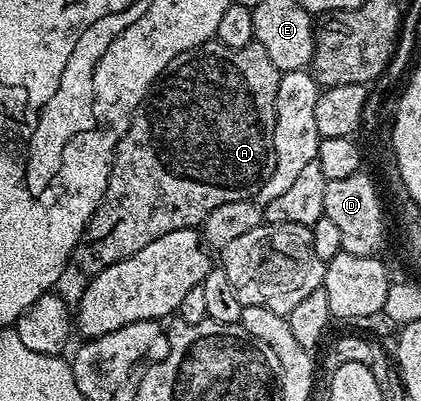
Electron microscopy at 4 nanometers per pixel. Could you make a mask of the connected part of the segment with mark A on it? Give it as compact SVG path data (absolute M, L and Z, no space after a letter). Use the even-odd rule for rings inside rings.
M218 42L200 44L194 50L186 50L178 54L166 66L166 70L156 79L152 86L152 91L144 98L143 104L132 116L130 126L126 134L118 142L116 156L112 159L112 169L110 178L106 182L106 194L102 194L102 202L94 210L90 222L82 230L80 241L76 243L76 248L72 252L71 263L76 264L80 272L85 272L85 277L97 276L102 270L114 266L114 262L122 262L142 246L150 246L154 238L162 238L162 234L170 234L170 230L182 230L183 228L196 228L203 225L206 217L218 210L218 206L226 206L226 202L238 202L239 200L250 200L256 197L262 182L270 178L270 170L274 170L274 122L276 121L276 99L278 98L278 82L282 73L276 69L274 62L270 62L270 54L262 50L262 46L253 43L250 46L242 46L238 50L230 50L230 46L222 46Z

